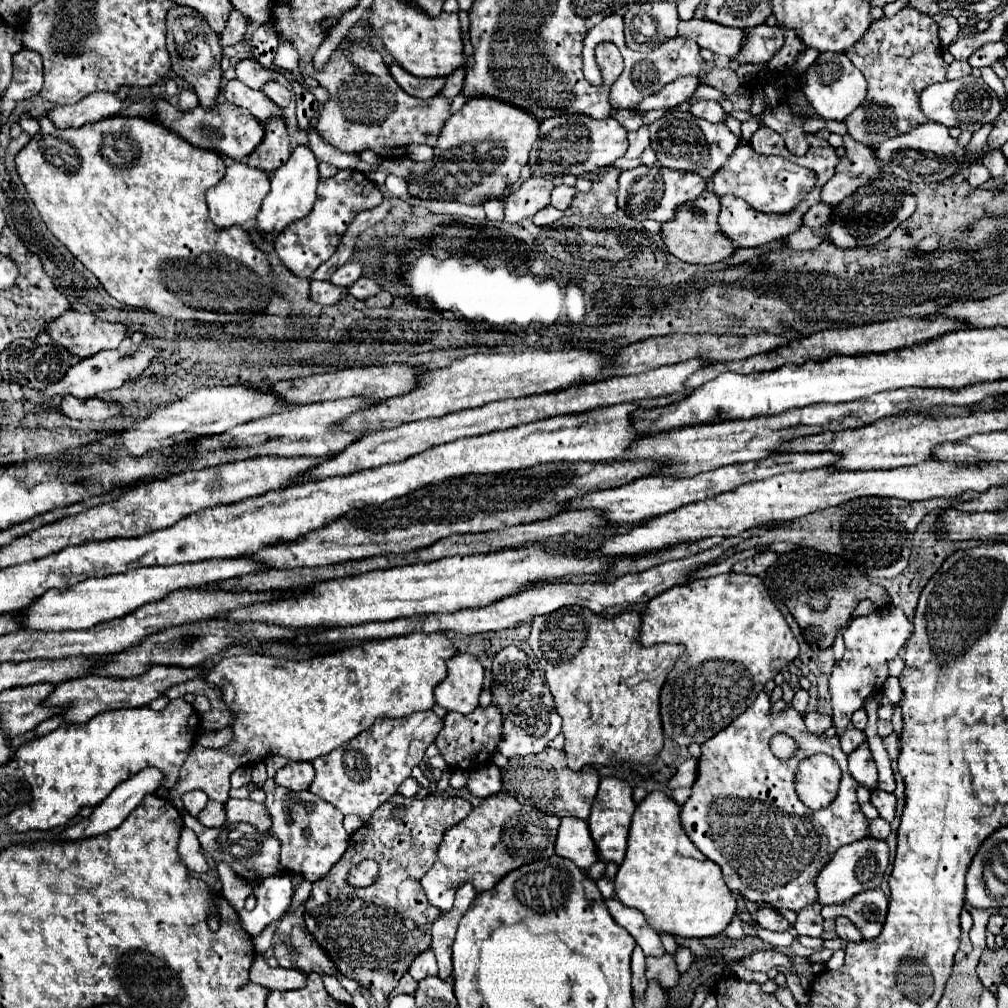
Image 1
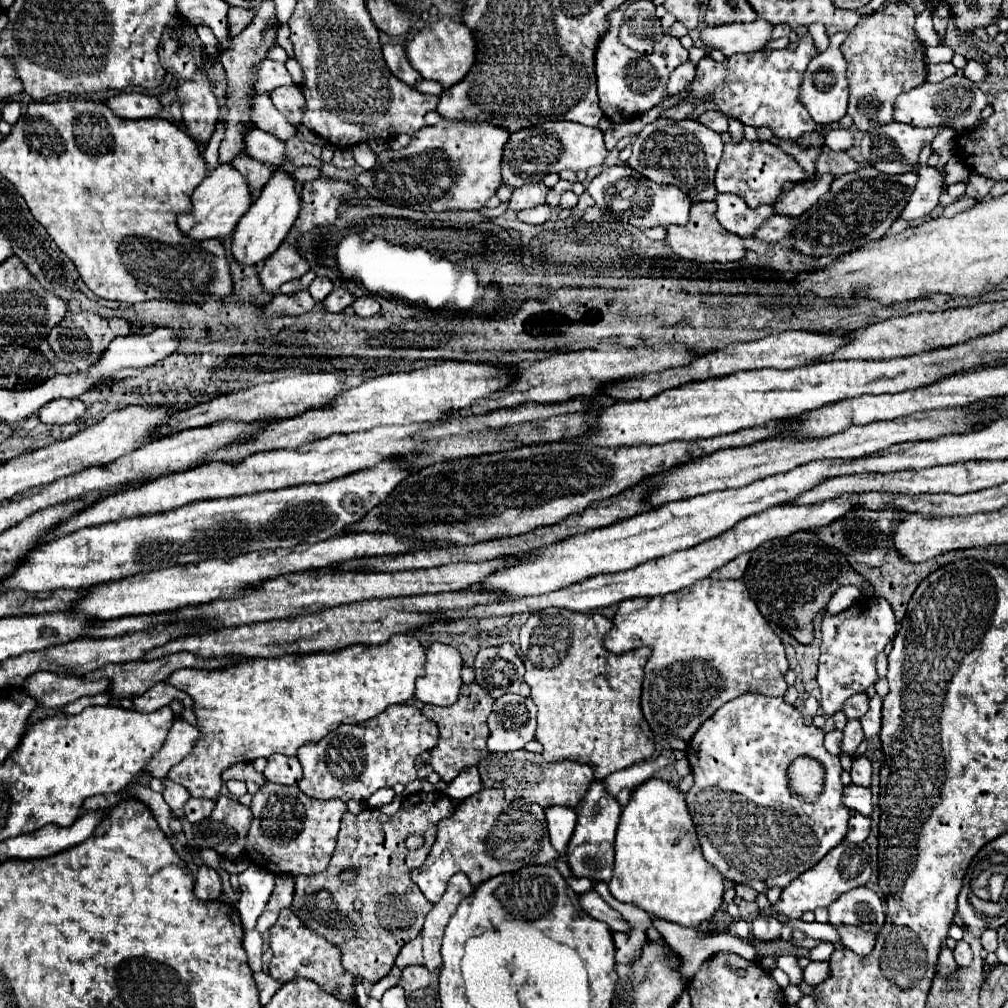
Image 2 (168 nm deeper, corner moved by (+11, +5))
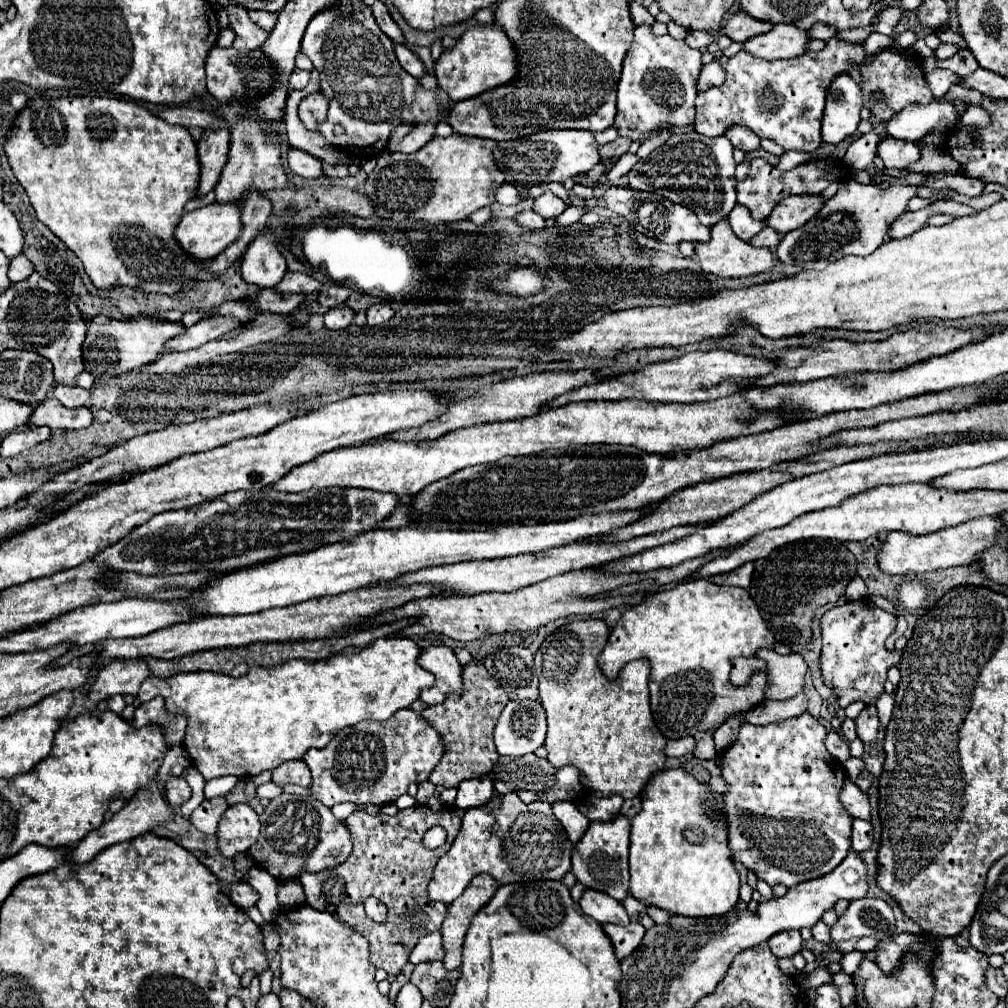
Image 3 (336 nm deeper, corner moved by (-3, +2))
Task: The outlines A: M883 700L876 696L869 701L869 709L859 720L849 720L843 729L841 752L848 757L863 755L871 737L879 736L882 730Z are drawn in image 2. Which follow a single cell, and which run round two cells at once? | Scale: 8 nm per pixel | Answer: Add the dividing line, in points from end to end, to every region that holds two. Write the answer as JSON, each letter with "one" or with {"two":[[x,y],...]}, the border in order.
{"A":{"two":[[859,720],[863,738],[855,750],[855,755]]}}

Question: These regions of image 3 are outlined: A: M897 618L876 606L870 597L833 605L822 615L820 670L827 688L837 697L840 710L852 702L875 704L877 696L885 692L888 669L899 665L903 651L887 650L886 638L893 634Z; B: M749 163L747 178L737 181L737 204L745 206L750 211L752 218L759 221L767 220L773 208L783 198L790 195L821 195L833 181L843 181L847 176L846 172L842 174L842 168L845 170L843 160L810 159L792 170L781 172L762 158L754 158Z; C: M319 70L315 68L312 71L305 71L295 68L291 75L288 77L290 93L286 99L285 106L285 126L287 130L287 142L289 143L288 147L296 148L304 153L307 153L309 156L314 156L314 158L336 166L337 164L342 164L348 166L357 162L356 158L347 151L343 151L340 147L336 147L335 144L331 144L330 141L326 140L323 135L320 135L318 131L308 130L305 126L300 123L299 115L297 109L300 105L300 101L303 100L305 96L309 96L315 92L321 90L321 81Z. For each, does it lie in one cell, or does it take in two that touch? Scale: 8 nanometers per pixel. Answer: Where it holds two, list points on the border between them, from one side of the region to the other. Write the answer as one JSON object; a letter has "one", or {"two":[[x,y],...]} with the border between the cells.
{"A":"one","B":"one","C":{"two":[[311,71],[310,78],[304,87],[290,90]]}}

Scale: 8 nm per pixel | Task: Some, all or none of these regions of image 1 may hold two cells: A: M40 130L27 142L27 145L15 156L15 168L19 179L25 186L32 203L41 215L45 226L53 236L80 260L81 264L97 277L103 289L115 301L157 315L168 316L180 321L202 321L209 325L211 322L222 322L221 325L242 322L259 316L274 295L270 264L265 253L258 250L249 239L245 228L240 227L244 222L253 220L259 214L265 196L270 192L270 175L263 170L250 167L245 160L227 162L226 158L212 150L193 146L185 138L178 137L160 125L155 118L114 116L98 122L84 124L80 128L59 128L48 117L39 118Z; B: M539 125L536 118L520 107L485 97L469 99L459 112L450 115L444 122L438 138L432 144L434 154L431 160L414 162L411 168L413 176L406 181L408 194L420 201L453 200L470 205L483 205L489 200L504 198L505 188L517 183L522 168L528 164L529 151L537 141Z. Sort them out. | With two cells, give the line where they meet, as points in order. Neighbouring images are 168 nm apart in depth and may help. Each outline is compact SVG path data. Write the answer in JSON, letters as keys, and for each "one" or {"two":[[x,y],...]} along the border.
{"A":{"two":[[228,163],[222,178],[204,194],[204,197],[208,217],[218,227],[239,227]]},"B":"one"}

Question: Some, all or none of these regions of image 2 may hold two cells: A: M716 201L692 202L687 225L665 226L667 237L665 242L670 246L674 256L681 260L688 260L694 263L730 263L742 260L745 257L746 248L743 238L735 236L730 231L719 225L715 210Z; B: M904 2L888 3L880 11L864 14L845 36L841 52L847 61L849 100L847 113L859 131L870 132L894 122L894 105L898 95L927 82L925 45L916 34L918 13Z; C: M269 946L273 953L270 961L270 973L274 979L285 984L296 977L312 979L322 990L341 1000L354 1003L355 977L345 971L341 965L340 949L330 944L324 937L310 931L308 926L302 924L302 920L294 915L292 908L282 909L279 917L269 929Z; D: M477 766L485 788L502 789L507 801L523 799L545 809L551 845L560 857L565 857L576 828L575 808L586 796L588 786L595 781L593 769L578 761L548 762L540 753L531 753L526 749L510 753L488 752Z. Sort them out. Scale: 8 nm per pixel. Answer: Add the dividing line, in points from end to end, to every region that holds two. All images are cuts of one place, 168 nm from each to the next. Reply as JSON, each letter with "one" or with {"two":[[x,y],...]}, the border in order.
{"A":"one","B":"one","C":"one","D":{"two":[[545,809],[556,804],[574,809]]}}

